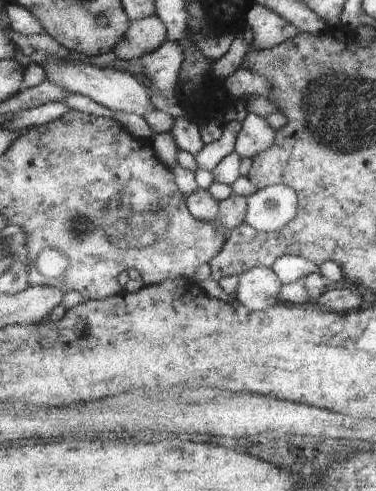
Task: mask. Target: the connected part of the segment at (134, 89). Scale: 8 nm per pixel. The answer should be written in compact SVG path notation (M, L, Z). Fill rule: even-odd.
M50 59L45 62L45 70L50 81L61 85L64 89L71 91L72 94L88 96L99 104L106 106L115 112L126 112L129 114L138 114L146 117L154 109L158 110L153 102L153 95L149 88L145 87L132 74L122 70L93 67L84 65L84 62L73 60Z

